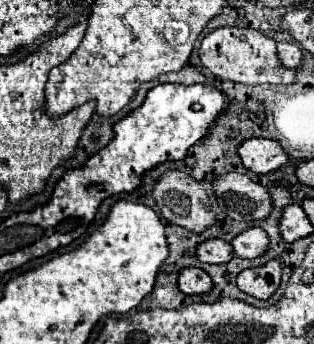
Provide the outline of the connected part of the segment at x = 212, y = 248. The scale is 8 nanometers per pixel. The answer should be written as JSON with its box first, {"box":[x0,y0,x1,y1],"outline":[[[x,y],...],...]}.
{"box":[196,238,232,264],"outline":[[[210,238],[196,246],[196,256],[200,262],[224,264],[224,262],[230,262],[232,258],[232,246],[220,238]]]}

